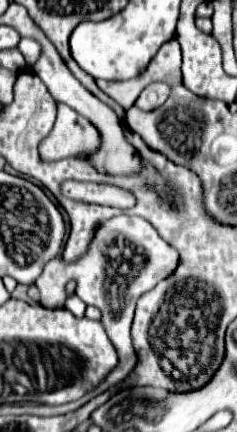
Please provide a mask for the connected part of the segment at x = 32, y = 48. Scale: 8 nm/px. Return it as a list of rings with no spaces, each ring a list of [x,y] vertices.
[[[21,38],[19,50],[25,56],[27,66],[33,66],[35,60],[41,56],[41,44],[37,44],[37,40],[33,40],[33,38]]]

